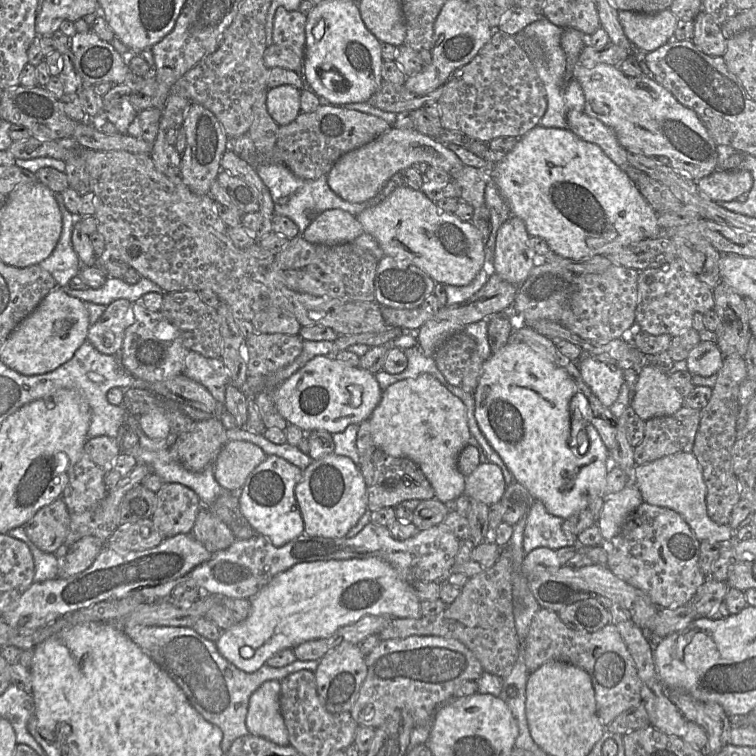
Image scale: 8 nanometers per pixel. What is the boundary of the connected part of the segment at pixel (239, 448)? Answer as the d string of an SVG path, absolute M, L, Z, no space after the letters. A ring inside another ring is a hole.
M228 441L216 458L215 479L224 489L238 493L251 472L266 457L265 452L252 442Z

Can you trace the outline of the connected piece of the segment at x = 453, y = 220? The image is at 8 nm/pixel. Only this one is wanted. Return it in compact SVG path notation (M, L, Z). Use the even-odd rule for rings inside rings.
M406 185L395 188L383 201L364 209L356 218L364 232L376 239L384 255L400 262L409 262L437 283L466 286L474 280L485 263L485 243L471 221L462 221L455 214L440 209L422 191Z

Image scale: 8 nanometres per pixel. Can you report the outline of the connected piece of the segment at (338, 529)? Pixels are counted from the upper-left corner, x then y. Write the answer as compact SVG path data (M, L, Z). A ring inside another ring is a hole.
M331 453L312 461L295 486L296 501L309 536L343 538L366 512L367 487L358 466L347 456Z

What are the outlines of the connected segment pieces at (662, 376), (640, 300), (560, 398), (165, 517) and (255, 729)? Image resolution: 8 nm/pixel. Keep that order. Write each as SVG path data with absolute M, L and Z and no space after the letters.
M649 360L638 371L631 411L640 419L671 416L683 406L684 398L670 385L668 377L669 374L658 370Z
M676 258L660 267L639 272L635 328L652 335L666 334L674 337L692 328L695 313L704 315L713 309L714 305L713 290L698 280L682 259Z
M508 342L484 361L473 394L478 426L514 480L523 485L534 499L540 500L550 514L564 520L588 508L589 502L595 497L604 495L606 475L612 466L610 451L592 424L585 427L589 440L587 452L579 455L571 447L570 403L577 392L577 385L565 369L542 357L524 342Z
M166 483L156 493L157 507L152 520L159 532L169 538L191 534L197 515L203 507L197 494L180 483Z
M269 680L252 693L248 703L246 726L249 734L286 746L289 745L289 738L281 714L280 689L280 681Z

